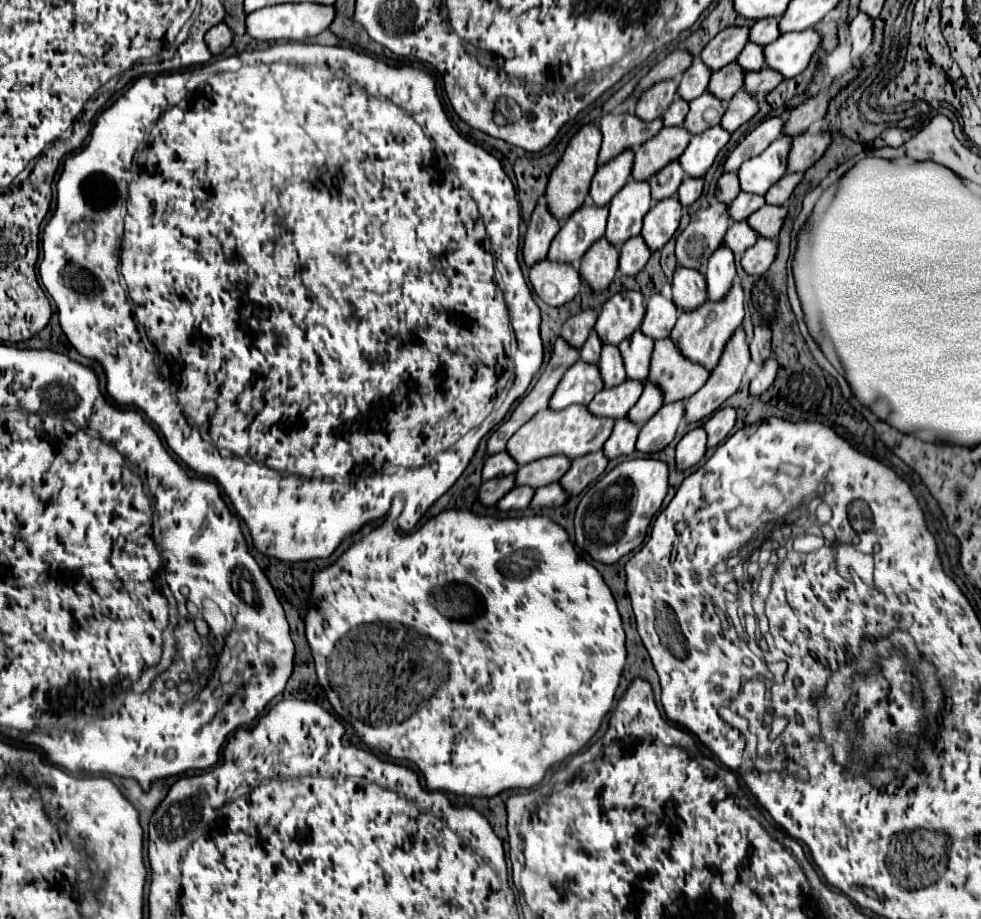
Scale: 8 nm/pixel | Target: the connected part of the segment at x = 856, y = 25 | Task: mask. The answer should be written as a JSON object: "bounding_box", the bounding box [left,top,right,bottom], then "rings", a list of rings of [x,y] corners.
{"bounding_box":[851,14,875,58],"rings":[[[859,14],[857,18],[851,20],[851,40],[853,40],[853,58],[859,58],[863,56],[863,52],[871,46],[871,40],[873,40],[873,24],[875,20],[869,18],[867,14]]]}

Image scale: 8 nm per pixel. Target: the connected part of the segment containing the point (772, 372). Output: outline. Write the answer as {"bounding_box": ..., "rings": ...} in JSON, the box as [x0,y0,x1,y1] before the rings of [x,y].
{"bounding_box":[751,356,779,394],"rings":[[[775,356],[767,358],[767,360],[759,366],[757,376],[751,380],[751,394],[761,394],[761,392],[765,392],[765,390],[773,384],[773,380],[775,380],[775,376],[777,376],[777,370],[779,370],[777,358],[775,358]]]}

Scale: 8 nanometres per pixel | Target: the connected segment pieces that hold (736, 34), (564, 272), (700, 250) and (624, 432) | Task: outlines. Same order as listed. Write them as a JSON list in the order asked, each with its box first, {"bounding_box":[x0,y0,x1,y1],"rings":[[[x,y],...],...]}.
[{"bounding_box":[701,26,749,70],"rings":[[[731,26],[729,30],[721,30],[701,52],[703,62],[711,70],[719,70],[729,62],[737,60],[737,54],[749,42],[749,28],[747,26]]]},{"bounding_box":[529,258,583,306],"rings":[[[549,258],[529,268],[529,280],[537,296],[549,306],[563,306],[573,300],[583,286],[579,266],[571,262],[553,262]]]},{"bounding_box":[677,202,729,270],"rings":[[[713,202],[691,216],[687,230],[677,238],[677,264],[705,270],[707,258],[721,244],[725,230],[729,230],[729,204]]]},{"bounding_box":[603,418,641,458],"rings":[[[619,418],[615,422],[613,434],[609,436],[609,440],[603,446],[607,458],[617,458],[617,456],[631,454],[635,450],[635,442],[637,442],[639,430],[641,430],[639,424],[629,422],[629,418]]]}]

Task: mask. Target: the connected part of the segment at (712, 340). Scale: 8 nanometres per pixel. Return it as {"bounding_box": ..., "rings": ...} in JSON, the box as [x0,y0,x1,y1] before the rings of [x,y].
{"bounding_box":[671,282,743,370],"rings":[[[735,282],[729,288],[729,294],[721,298],[721,302],[703,302],[701,306],[697,306],[697,310],[681,312],[675,328],[671,330],[671,338],[689,360],[703,364],[707,370],[713,370],[727,340],[741,326],[741,322],[743,322],[743,288],[739,282]]]}

